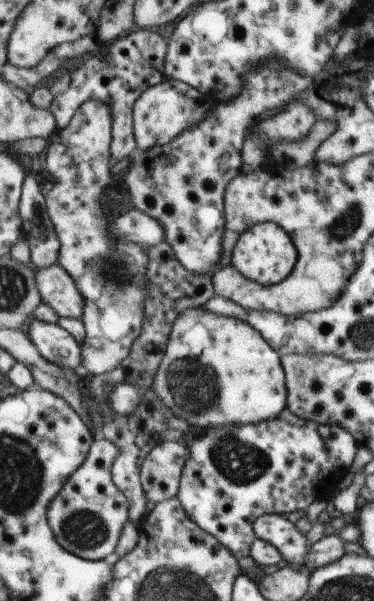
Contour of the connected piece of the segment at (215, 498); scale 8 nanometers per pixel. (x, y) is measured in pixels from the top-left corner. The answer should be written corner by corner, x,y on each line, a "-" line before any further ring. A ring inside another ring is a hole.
289,406
273,420
261,420
255,424
221,424
211,426
203,431
192,431
185,443
189,456
183,466
178,498
186,509
191,520
215,536
223,548
233,552
238,558
240,570
258,585
267,570
257,566
250,556
250,546
256,535
254,523
267,514
289,514
295,510
307,511
317,500
323,500
335,484
339,484
345,472
349,470
353,456
357,452
357,441
350,432
337,424
317,424
311,420
303,420
289,410

